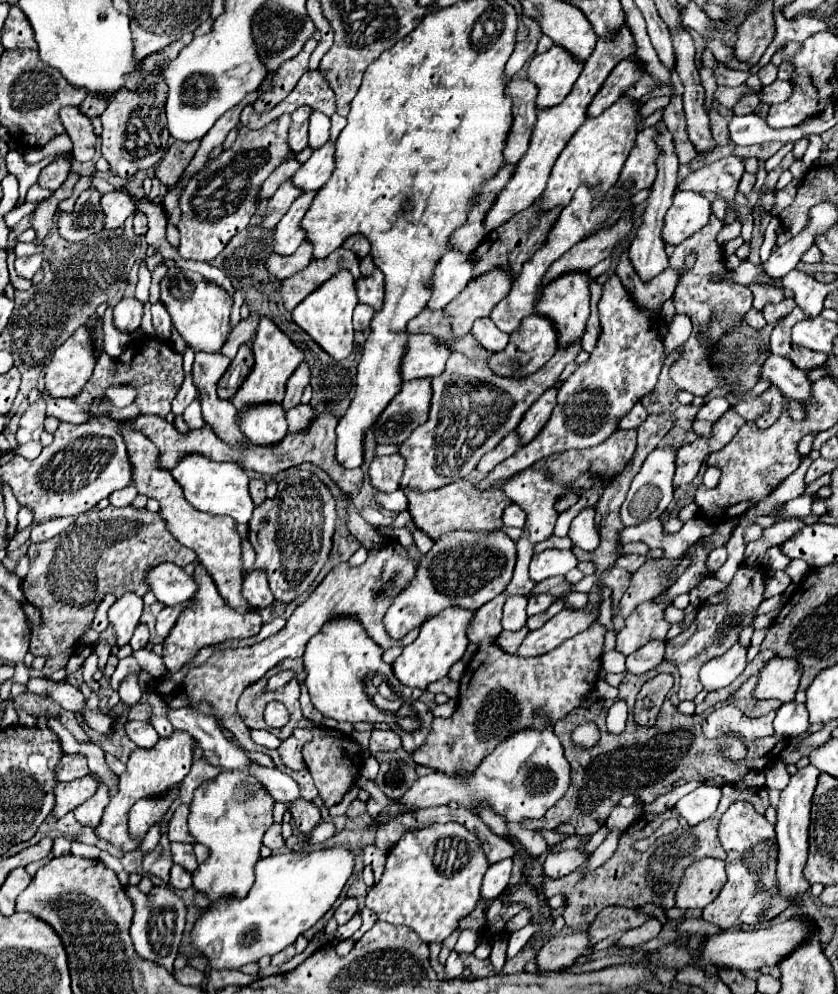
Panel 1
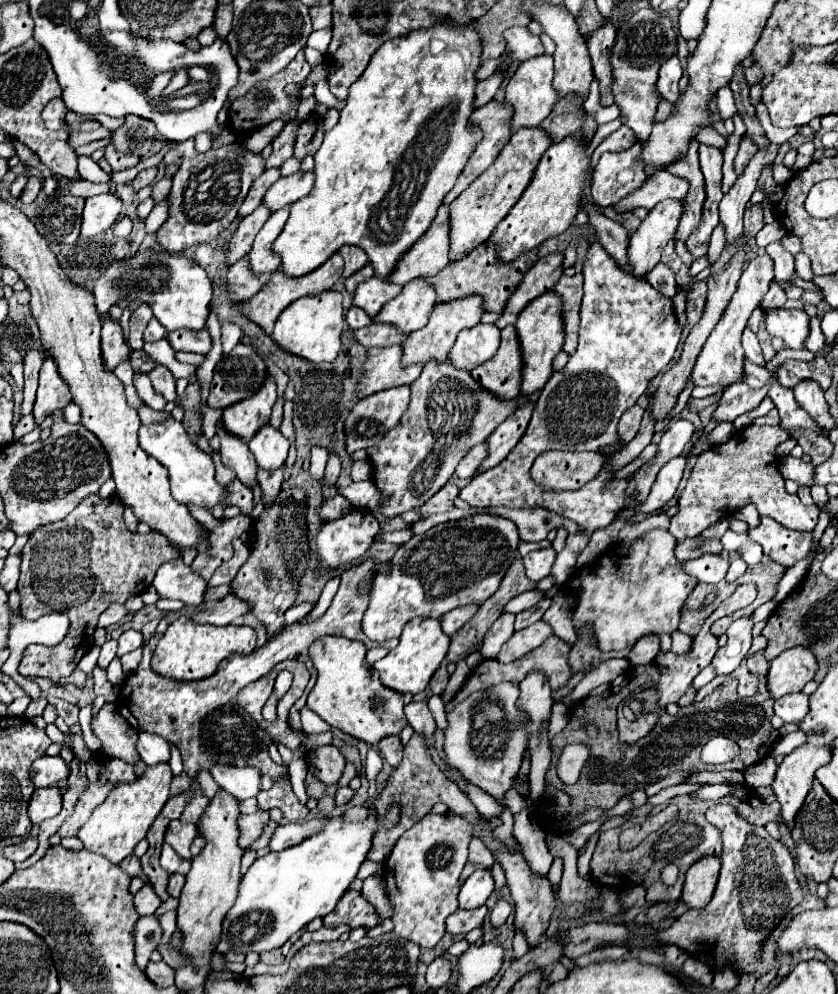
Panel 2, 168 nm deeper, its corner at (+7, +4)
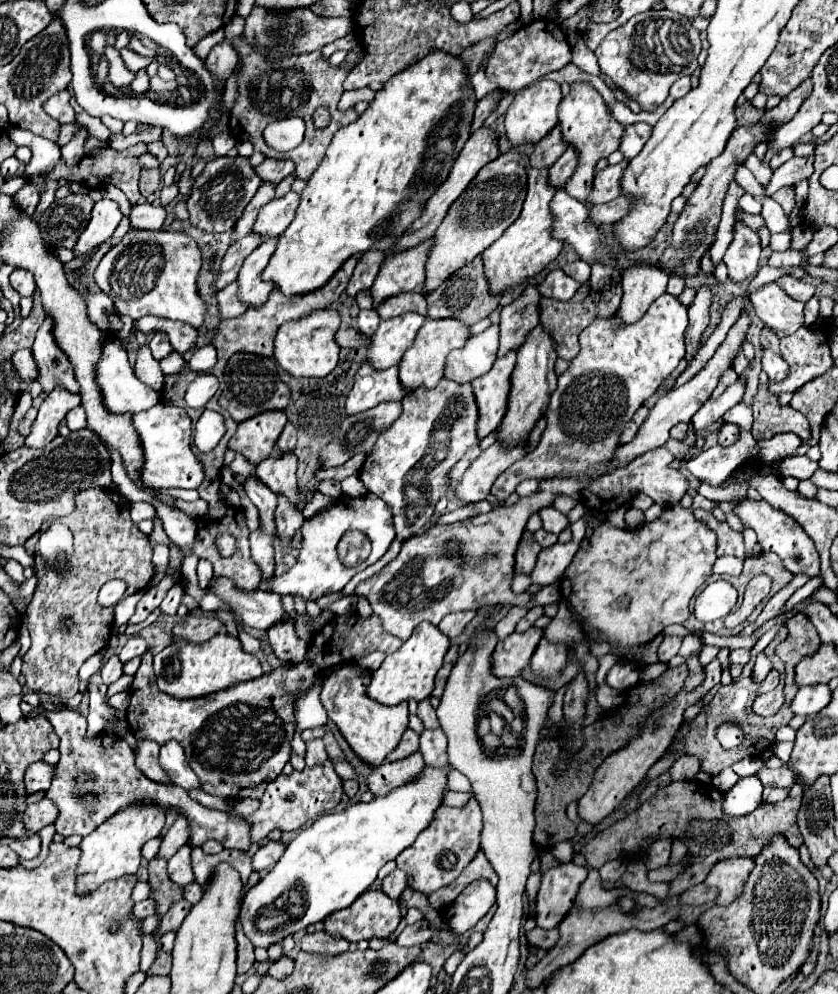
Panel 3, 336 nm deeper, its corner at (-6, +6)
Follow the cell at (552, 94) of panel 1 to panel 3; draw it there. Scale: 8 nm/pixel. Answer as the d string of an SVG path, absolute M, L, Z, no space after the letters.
M539 80L515 96L505 114L505 136L513 146L537 144L557 126L557 108L561 102L561 88L553 80Z

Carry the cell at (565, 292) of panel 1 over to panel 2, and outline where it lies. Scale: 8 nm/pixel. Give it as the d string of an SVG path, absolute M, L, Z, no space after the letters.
M548 290L536 300L532 300L518 316L516 330L522 344L522 356L524 356L524 380L520 392L524 396L530 396L532 392L540 390L548 378L552 376L552 362L562 352L564 346L564 314L560 314L560 296L556 292Z

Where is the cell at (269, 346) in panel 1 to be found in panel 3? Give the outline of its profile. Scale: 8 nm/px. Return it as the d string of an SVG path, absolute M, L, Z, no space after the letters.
M265 412L257 418L249 418L247 422L241 422L235 436L229 440L229 448L233 452L239 452L257 466L265 458L273 454L275 442L287 424L287 416L283 412Z

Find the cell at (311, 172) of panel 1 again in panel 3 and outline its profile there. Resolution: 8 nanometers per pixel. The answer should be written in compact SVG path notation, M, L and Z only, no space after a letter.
M289 192L279 200L271 200L269 204L265 204L261 208L251 232L261 236L263 240L281 236L285 232L285 228L289 226L289 222L293 220L297 202L299 202L299 194L295 194L295 192Z

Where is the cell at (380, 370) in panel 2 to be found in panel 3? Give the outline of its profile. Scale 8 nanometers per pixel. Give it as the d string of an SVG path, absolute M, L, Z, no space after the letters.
M363 364L355 374L355 384L345 402L345 414L353 416L365 412L381 402L403 400L405 390L397 380L397 366L387 370L373 370L369 364Z

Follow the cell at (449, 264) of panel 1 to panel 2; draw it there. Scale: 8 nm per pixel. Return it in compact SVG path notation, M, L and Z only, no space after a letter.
M426 278L410 280L402 292L384 304L376 322L390 322L402 332L414 332L428 324L428 316L436 306L436 288Z

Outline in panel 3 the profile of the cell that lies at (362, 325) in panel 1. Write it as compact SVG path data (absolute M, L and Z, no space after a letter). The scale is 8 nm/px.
M373 308L361 310L359 316L357 316L357 328L359 328L359 332L365 334L365 336L371 336L373 330L377 330L379 322L381 322L381 318L379 318L379 314L377 314Z

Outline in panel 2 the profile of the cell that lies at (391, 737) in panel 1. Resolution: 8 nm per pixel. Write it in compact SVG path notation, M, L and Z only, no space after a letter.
M386 736L384 740L378 742L378 750L380 754L384 756L384 760L392 766L398 766L400 764L400 758L402 758L402 744L400 744L400 738L398 736Z

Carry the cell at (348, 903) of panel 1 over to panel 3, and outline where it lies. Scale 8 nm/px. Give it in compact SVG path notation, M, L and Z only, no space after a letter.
M367 890L357 898L347 910L339 910L337 914L329 914L329 918L323 920L325 932L331 934L333 938L345 938L349 942L361 942L361 940L371 940L371 938L389 938L397 924L401 920L399 904L391 900L383 890Z

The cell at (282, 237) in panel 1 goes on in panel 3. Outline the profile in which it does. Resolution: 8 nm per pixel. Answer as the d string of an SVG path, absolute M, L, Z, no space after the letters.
M277 238L263 242L247 256L247 260L241 266L241 272L237 278L237 284L239 284L237 298L241 298L241 302L245 302L249 308L257 308L265 304L269 292L273 290L273 282L263 282L261 272L265 270L265 264L269 262L275 246L277 246Z

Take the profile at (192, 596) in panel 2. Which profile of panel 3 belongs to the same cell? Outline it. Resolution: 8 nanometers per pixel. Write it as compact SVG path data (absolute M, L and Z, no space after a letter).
M217 578L217 582L211 582L211 592L217 594L221 600L229 602L233 612L243 618L245 626L269 630L277 622L291 620L291 616L283 608L281 596L273 592L239 592L227 578Z

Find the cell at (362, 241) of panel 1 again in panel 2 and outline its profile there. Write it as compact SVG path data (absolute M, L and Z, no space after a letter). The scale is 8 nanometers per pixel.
M344 246L338 250L344 258L344 278L352 276L356 270L368 264L368 256L358 246Z

